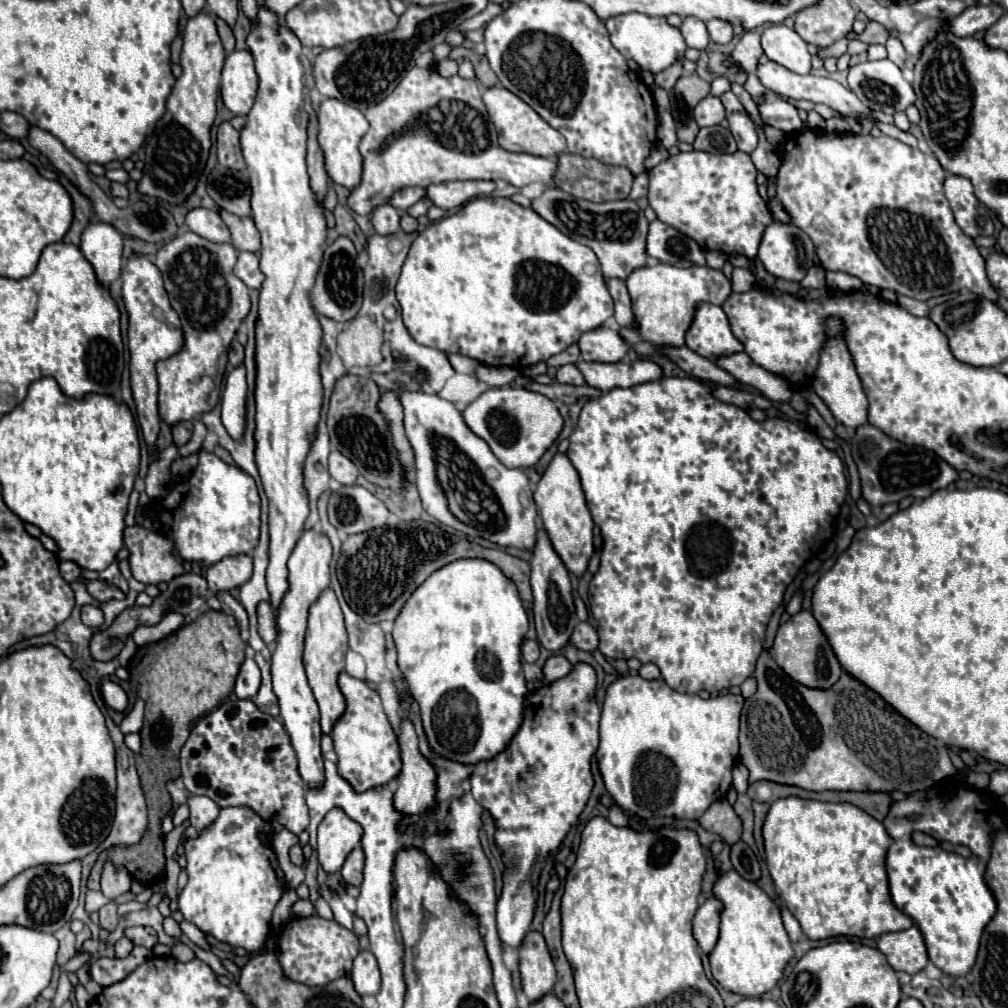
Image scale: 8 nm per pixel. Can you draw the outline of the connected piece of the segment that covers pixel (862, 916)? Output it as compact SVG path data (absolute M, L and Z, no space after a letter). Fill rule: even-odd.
M797 796L779 798L771 804L765 816L763 842L765 842L767 868L775 882L775 888L783 898L785 906L789 908L789 912L799 920L807 938L811 940L823 940L833 936L873 938L913 926L913 920L901 910L897 910L889 894L885 852L893 840L887 836L883 824L871 818L861 808L845 802L817 802Z

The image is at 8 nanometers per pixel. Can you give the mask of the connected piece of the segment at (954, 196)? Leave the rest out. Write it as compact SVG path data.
M949 174L943 186L959 228L971 238L993 236L993 222L987 214L987 208L975 198L973 184L963 176Z

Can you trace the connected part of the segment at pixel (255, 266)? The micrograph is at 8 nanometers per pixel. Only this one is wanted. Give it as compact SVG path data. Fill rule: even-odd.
M239 252L235 276L239 276L249 288L261 288L263 272L259 270L259 256L255 252Z

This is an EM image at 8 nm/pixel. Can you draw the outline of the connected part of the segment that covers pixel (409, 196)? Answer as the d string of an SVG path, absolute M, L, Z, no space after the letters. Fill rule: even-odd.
M403 188L403 192L397 192L389 204L399 208L399 210L409 210L415 202L419 202L423 196L427 196L427 190L425 188Z

